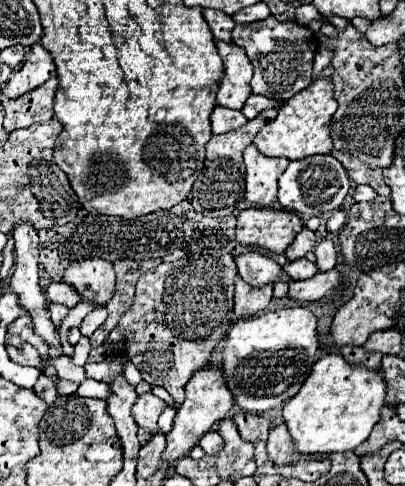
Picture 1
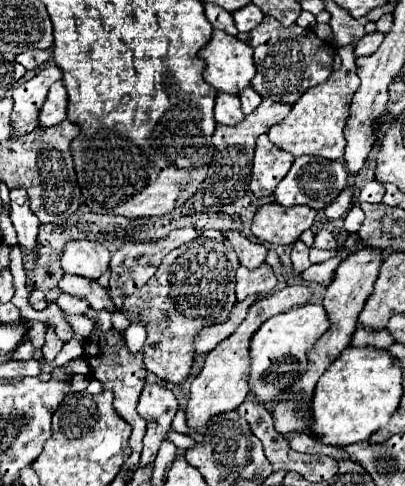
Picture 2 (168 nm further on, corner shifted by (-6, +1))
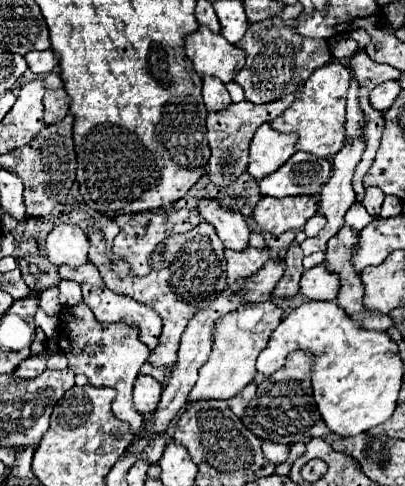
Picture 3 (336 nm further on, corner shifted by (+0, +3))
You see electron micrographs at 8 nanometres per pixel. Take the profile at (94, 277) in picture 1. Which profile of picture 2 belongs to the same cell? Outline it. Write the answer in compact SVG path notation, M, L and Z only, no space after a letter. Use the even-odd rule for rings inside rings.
M70 240L62 250L60 264L68 274L98 280L108 270L110 252L106 246L92 240Z

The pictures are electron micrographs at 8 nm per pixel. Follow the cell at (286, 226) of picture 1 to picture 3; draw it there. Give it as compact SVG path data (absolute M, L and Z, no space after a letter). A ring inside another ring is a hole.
M290 196L290 198L260 198L252 216L264 232L274 236L288 230L302 228L308 218L318 210L314 196Z

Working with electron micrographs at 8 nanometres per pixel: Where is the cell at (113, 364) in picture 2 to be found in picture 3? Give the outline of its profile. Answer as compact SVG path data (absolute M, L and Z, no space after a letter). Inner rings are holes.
M86 304L76 308L64 308L60 314L62 322L58 328L58 346L68 356L70 370L74 374L84 374L90 384L112 386L118 396L112 402L112 412L118 420L130 424L130 430L138 438L142 430L142 416L132 406L132 386L138 376L140 366L148 360L150 348L138 340L138 328L128 324L106 324L98 322Z

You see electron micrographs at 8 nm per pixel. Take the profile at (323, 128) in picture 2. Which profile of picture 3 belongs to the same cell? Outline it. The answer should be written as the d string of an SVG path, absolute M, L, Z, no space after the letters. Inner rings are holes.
M326 64L318 68L296 92L294 102L284 110L282 116L270 122L278 132L292 132L298 136L296 150L306 150L318 158L334 156L342 148L344 140L344 114L346 114L346 92L350 86L350 72L346 64Z

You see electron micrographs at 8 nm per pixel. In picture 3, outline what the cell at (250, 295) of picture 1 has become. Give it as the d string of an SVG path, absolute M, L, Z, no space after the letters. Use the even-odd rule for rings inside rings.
M248 246L244 252L232 252L226 250L226 262L228 262L228 284L234 284L240 278L252 276L256 270L260 270L268 256L268 250L256 250L252 246Z

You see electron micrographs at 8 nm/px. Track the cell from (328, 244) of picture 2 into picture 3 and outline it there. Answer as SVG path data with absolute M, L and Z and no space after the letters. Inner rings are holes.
M312 216L312 218L306 222L306 226L304 226L306 236L316 236L316 234L324 228L324 224L326 224L326 218L324 218L324 216Z

